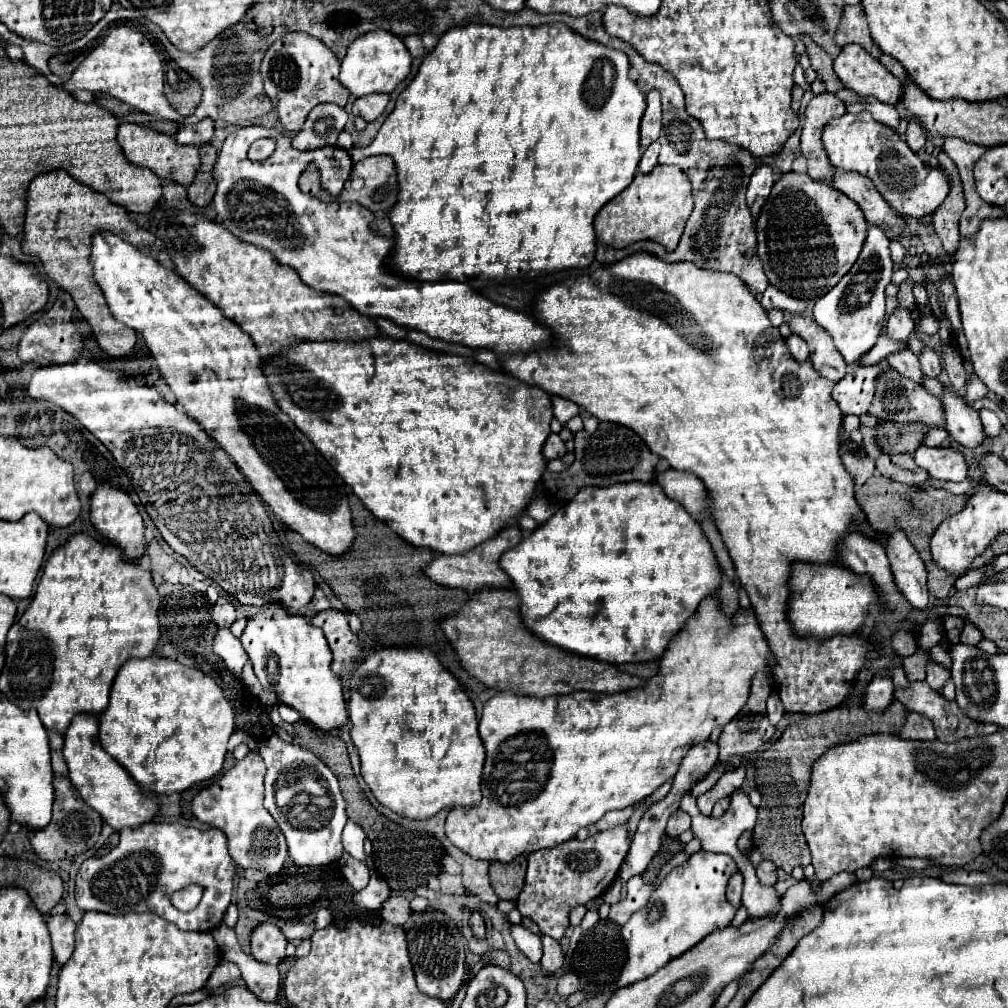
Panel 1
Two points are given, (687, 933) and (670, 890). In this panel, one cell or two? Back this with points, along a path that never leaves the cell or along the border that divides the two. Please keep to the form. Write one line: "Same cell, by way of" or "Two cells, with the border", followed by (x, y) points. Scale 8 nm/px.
Same cell, by way of (683, 914)

